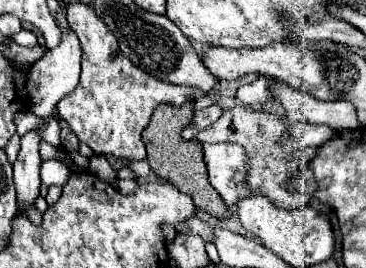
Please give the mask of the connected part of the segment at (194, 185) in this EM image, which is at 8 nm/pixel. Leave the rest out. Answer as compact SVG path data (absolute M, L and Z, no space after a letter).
M187 99L187 103L183 103L183 107L171 107L169 103L161 103L161 107L153 111L147 129L143 131L143 143L147 147L147 161L149 161L151 169L163 181L171 181L171 183L175 183L175 187L179 191L189 193L193 197L193 203L197 209L201 209L213 217L227 219L231 215L231 211L207 179L207 165L203 163L201 143L195 139L185 141L181 137L181 131L185 127L185 123L191 121L191 115L193 115L193 101L189 101L189 99Z

